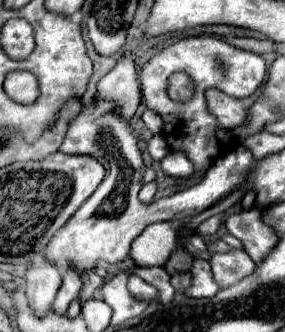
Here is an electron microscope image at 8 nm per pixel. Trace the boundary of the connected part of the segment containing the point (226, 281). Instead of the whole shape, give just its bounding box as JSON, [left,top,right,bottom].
[210,250,256,288]

